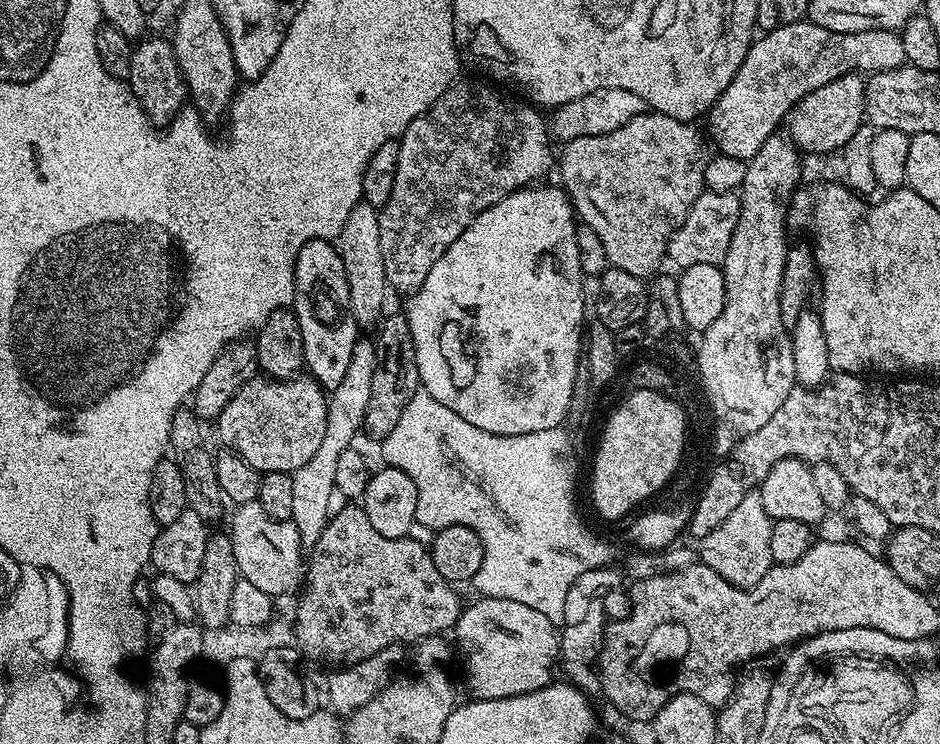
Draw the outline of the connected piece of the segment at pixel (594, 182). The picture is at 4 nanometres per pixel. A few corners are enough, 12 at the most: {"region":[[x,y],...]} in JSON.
{"region":[[696,126],[574,138],[562,187],[611,267],[651,277],[705,191]]}

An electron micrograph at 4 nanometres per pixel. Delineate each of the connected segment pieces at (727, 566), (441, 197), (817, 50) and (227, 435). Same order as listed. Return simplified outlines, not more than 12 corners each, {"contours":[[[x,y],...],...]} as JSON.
{"contours":[[[748,492],[699,541],[699,563],[736,588],[773,565],[773,523]],[[453,82],[399,138],[380,213],[393,293],[554,164],[549,125]],[[807,20],[753,41],[706,114],[747,162],[806,94],[906,63],[889,27]],[[307,374],[253,378],[214,427],[254,470],[297,472],[326,438]]]}

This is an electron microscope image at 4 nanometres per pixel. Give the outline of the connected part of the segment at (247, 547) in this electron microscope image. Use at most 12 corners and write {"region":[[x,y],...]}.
{"region":[[259,500],[237,504],[239,579],[273,598],[306,576],[298,526]]}

